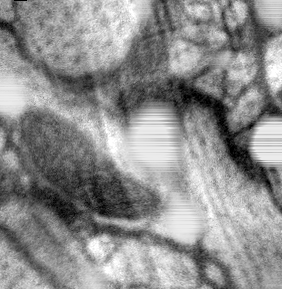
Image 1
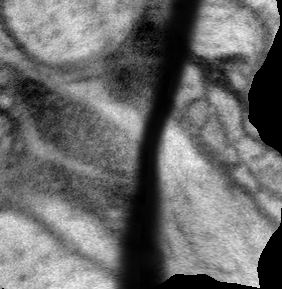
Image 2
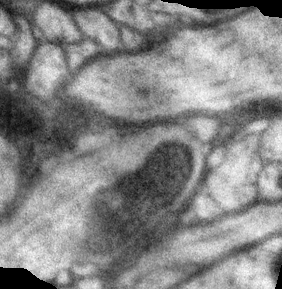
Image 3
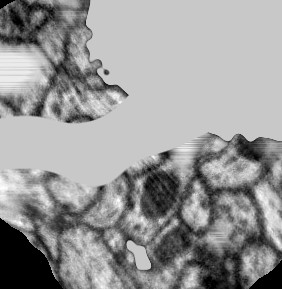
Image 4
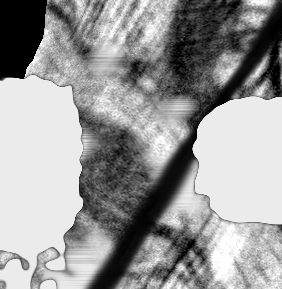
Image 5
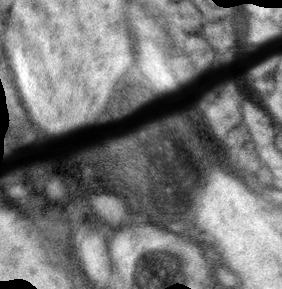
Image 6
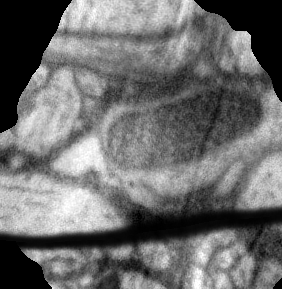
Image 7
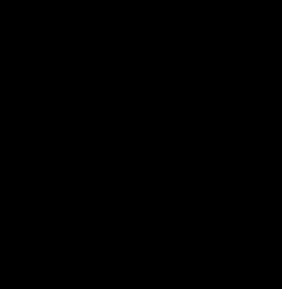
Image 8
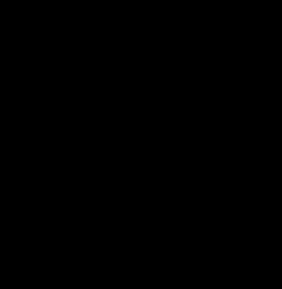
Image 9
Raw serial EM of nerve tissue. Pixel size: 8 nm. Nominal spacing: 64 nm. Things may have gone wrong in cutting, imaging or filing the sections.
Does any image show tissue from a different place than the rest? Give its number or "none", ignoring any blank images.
4

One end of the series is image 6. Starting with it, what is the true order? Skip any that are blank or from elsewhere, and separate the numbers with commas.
6, 2, 7, 1, 5, 3

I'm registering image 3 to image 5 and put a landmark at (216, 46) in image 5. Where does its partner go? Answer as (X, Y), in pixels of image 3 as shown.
(17, 97)

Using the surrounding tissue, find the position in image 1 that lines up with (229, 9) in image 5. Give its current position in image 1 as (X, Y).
(179, 0)

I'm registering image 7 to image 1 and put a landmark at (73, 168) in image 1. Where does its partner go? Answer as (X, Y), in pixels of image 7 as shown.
(178, 129)

